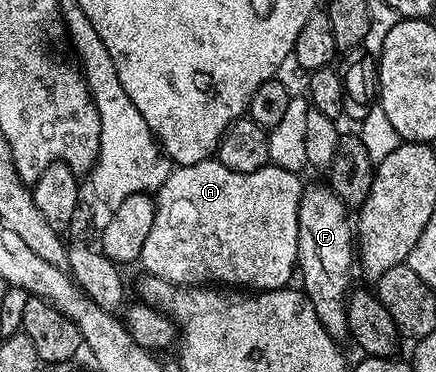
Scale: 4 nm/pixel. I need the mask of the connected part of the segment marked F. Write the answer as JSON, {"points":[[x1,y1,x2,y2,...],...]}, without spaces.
{"points":[[325,182,303,186,298,214,298,266,301,286,312,301,312,309,333,339,347,338,350,325,346,300,352,290,350,274,356,271,356,231,348,209]]}

